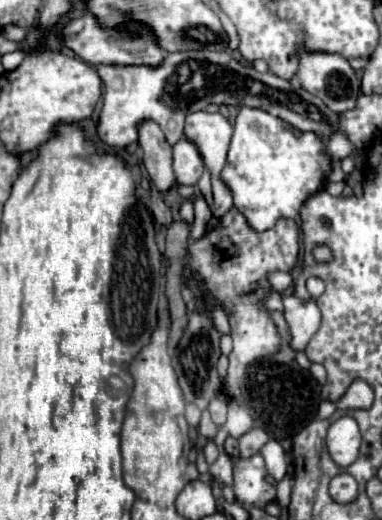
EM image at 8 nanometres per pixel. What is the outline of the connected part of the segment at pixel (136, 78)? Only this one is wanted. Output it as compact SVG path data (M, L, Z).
M175 52L167 54L165 62L159 68L97 66L97 70L105 84L105 100L101 122L97 124L97 138L111 148L125 148L133 144L137 140L137 124L145 118L153 118L165 132L167 142L173 146L179 140L179 134L183 134L187 114L203 110L207 104L227 104L263 108L293 124L301 132L311 130L317 134L327 134L327 154L333 160L345 158L355 152L353 144L345 136L331 136L337 130L337 114L329 112L329 108L319 98L271 72L261 74L255 68L247 66L247 62L237 62L227 52Z

